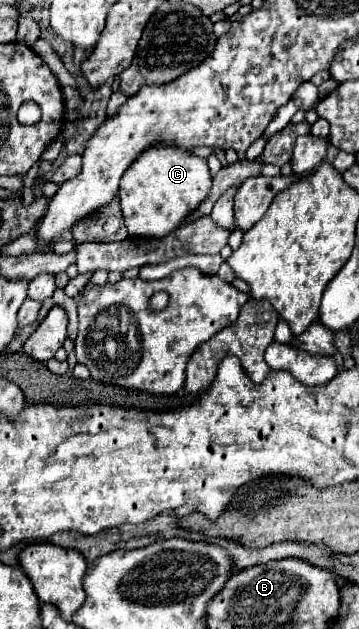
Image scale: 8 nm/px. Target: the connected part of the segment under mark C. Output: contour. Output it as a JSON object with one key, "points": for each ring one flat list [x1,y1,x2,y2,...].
{"points":[[165,142,149,146,149,150,145,150,133,166,125,170,117,194,129,236,165,238,205,200,209,190,211,174,205,158,177,146,167,146]]}

